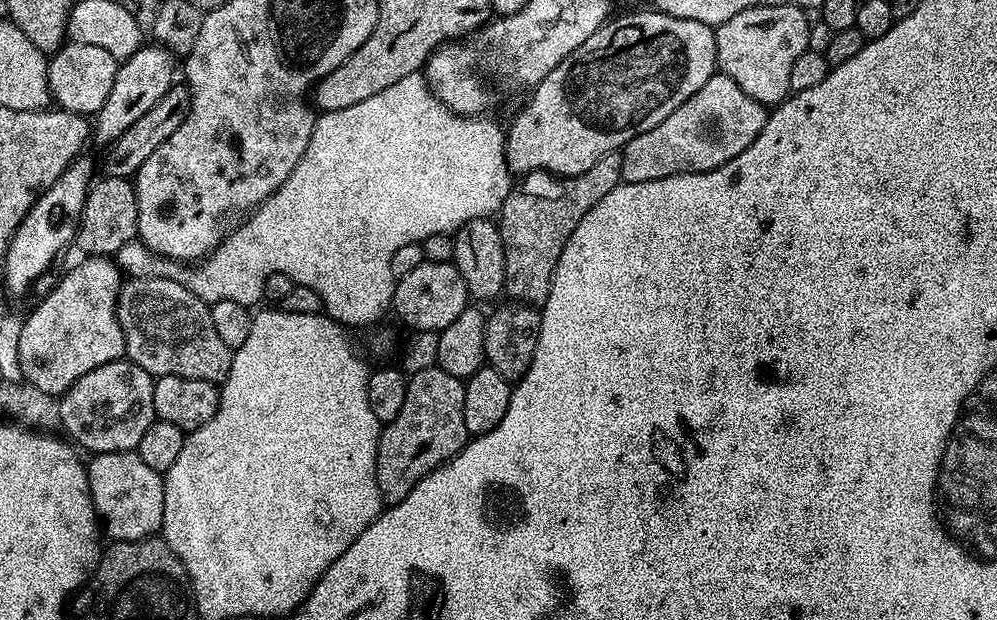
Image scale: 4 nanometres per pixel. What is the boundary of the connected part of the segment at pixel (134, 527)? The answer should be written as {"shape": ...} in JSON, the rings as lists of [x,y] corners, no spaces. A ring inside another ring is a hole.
{"shape":[[[139,451],[97,452],[87,461],[92,505],[113,541],[146,540],[164,527],[164,477],[142,462]]]}

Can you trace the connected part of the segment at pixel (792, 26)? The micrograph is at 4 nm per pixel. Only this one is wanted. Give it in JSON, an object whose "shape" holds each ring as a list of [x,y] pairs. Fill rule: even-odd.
{"shape":[[[785,2],[782,6],[770,6],[764,3],[757,8],[742,10],[715,29],[716,33],[716,67],[723,75],[734,78],[750,98],[765,106],[775,106],[788,99],[790,95],[790,70],[798,56],[808,50],[808,32],[810,27],[809,13],[798,6]]]}

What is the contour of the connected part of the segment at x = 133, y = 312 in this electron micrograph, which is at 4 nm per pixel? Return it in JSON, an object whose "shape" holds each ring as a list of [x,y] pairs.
{"shape":[[[150,278],[149,280],[129,279],[121,287],[120,297],[116,303],[116,313],[123,328],[124,351],[127,359],[133,360],[138,366],[142,366],[142,370],[146,370],[153,378],[158,376],[181,376],[182,378],[198,378],[199,380],[211,380],[213,382],[223,382],[227,378],[232,366],[233,349],[228,348],[226,342],[222,342],[222,338],[218,338],[218,334],[214,330],[214,318],[212,317],[211,307],[203,304],[186,285],[179,284],[173,280],[163,280],[162,278]]]}

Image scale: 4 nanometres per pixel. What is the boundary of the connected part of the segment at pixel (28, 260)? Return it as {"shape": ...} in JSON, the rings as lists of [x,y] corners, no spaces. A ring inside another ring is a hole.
{"shape":[[[84,159],[72,161],[72,165],[36,199],[36,205],[28,211],[12,235],[8,253],[2,258],[4,284],[8,287],[9,297],[32,295],[43,298],[52,287],[53,277],[48,277],[52,272],[52,263],[63,254],[67,244],[71,245],[75,241],[88,190],[94,180],[92,164]]]}

